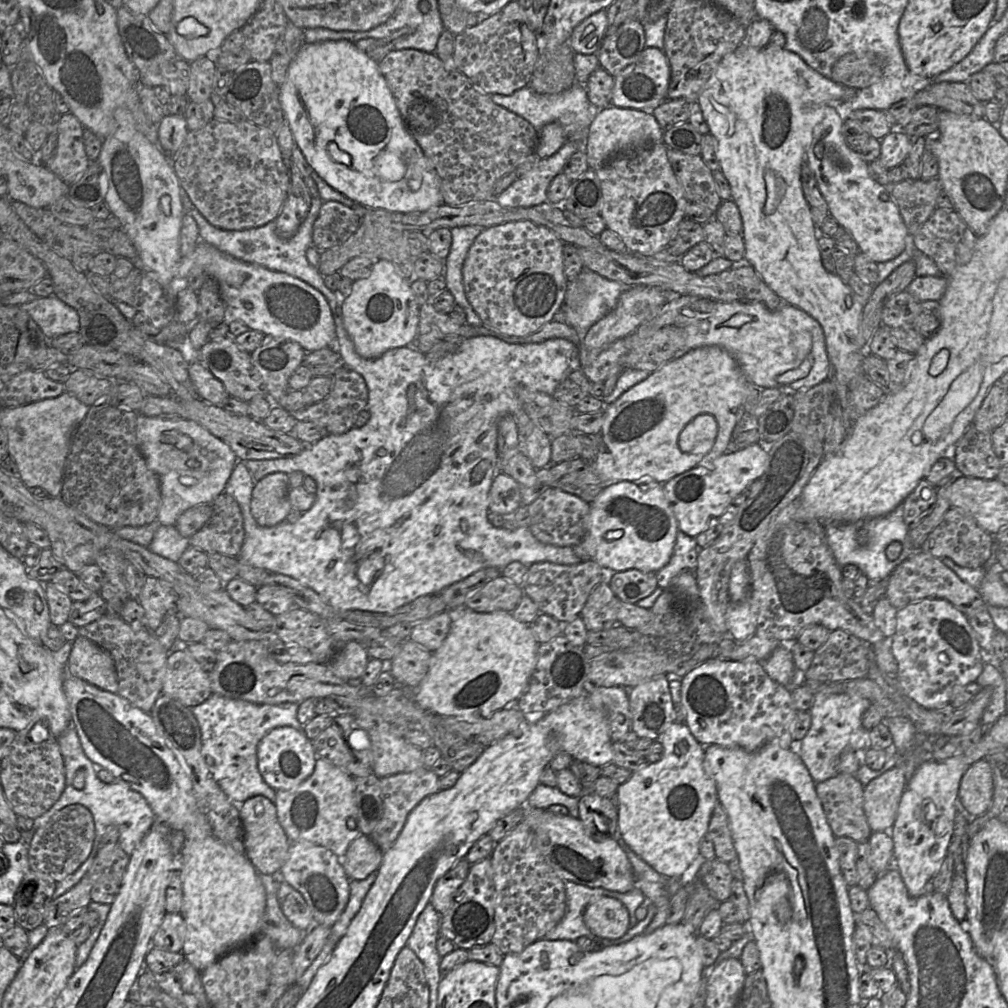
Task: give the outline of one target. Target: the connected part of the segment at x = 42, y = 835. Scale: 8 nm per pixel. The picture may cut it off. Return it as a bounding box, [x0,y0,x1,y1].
[28,804,94,882]

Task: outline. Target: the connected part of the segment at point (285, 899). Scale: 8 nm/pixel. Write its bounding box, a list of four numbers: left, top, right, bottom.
[278,880,316,931]

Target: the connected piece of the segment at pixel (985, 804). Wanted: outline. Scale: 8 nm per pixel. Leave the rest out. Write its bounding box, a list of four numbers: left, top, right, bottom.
[958,760,994,817]

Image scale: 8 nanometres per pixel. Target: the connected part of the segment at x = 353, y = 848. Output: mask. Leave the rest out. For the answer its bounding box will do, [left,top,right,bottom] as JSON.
[342,835,383,880]

